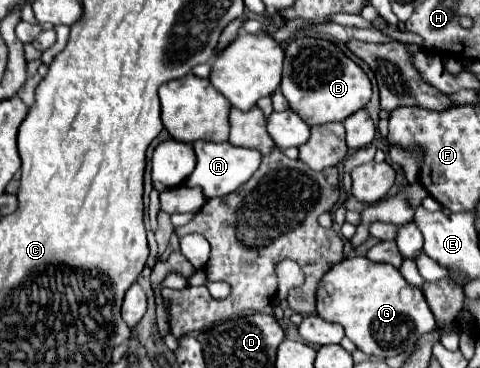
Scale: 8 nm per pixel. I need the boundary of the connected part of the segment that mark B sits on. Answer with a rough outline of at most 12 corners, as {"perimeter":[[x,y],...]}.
{"perimeter":[[335,43],[285,49],[281,93],[307,125],[371,99],[367,73]]}

